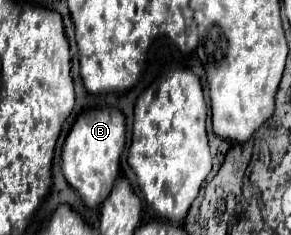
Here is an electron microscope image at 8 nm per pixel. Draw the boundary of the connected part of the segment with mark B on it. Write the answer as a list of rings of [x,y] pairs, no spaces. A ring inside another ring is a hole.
[[[87,111],[81,113],[63,145],[61,171],[67,183],[79,193],[87,207],[99,207],[119,177],[119,159],[125,147],[125,115],[113,111]]]

